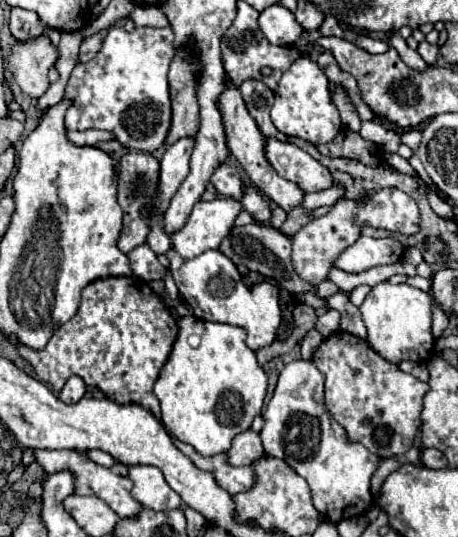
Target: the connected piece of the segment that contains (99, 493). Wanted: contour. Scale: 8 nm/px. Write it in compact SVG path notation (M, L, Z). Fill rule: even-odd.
M59 449L59 451L35 451L35 461L43 467L43 471L47 475L69 469L75 475L75 483L77 483L77 495L95 495L99 499L103 499L121 519L129 519L129 517L137 517L137 513L143 509L143 505L139 501L135 501L131 497L131 489L133 483L129 477L119 477L115 473L111 473L111 469L95 465L91 461L87 461L79 451L75 449Z

